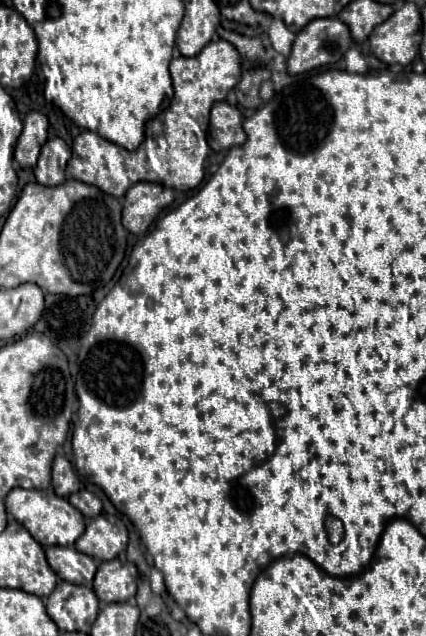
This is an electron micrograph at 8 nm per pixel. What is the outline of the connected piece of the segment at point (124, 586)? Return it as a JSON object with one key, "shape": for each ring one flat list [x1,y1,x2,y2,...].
{"shape":[[101,562,95,574,95,594,101,602,127,602,135,594,137,566,131,562]]}

